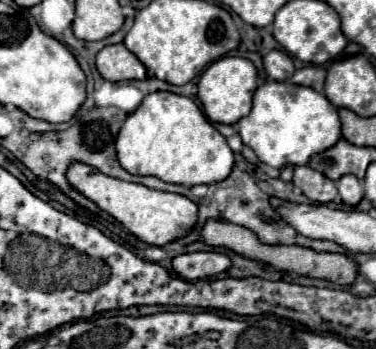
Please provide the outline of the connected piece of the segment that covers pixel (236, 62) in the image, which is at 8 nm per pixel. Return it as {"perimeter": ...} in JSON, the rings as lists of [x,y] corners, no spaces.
{"perimeter":[[[221,57],[215,63],[211,63],[205,73],[201,75],[199,83],[199,101],[203,105],[205,115],[213,123],[237,123],[241,117],[245,117],[251,111],[253,93],[257,89],[257,69],[249,59],[243,57]]]}

